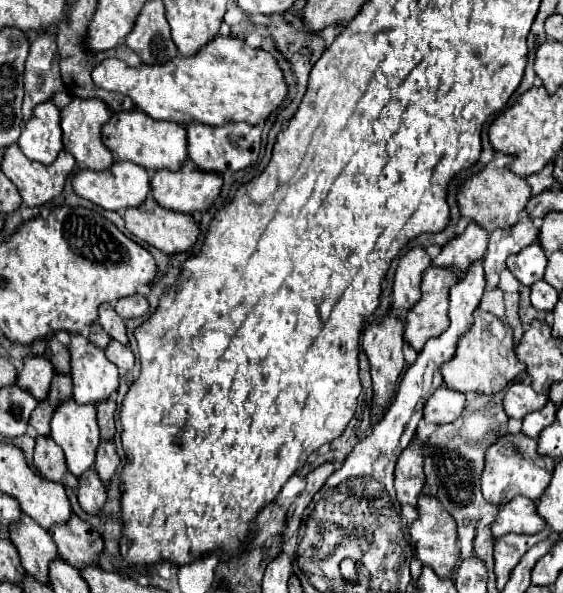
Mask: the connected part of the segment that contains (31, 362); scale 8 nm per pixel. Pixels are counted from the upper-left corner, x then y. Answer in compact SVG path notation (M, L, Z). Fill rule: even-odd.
M35 356L35 358L25 358L25 362L19 368L17 376L17 386L27 390L33 398L41 400L49 392L49 382L53 380L55 368L45 356Z

